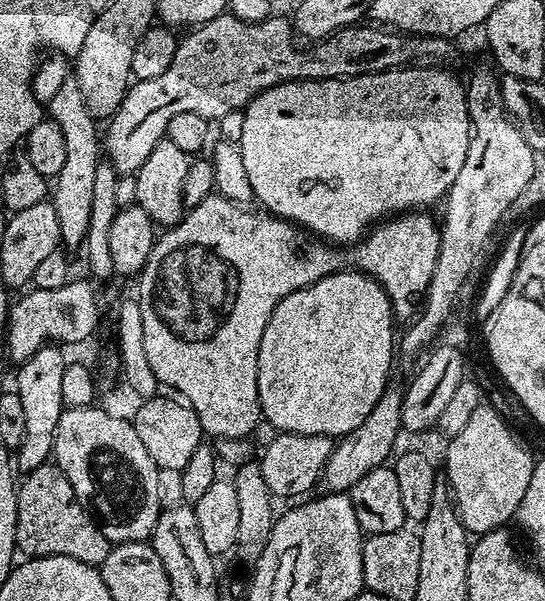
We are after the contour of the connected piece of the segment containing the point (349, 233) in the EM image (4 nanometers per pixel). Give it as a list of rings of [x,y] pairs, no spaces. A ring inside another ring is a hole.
[[[397,66],[386,72],[371,72],[365,76],[346,76],[343,80],[291,80],[285,84],[274,86],[256,96],[243,109],[245,121],[242,125],[242,136],[239,140],[243,165],[246,166],[247,177],[253,186],[253,194],[257,201],[264,203],[269,213],[282,220],[291,220],[301,228],[317,237],[323,238],[333,245],[355,245],[364,239],[366,233],[377,222],[383,221],[389,214],[403,214],[413,210],[424,210],[427,204],[439,205],[454,186],[454,178],[458,178],[458,170],[462,170],[462,162],[466,162],[466,150],[472,137],[472,123],[468,113],[468,93],[462,80],[444,66]]]

